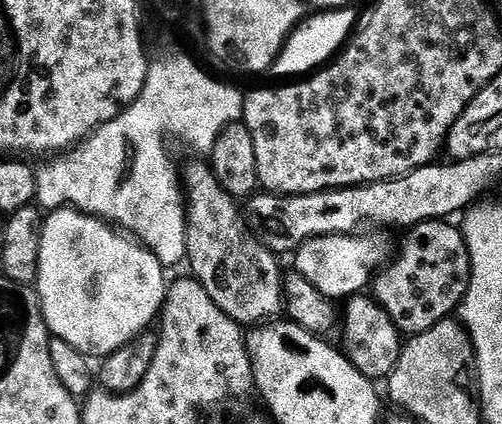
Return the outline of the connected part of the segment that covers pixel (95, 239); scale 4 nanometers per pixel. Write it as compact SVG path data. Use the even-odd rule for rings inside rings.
M70 207L58 208L46 214L43 222L42 233L40 235L39 259L38 259L38 278L37 290L39 292L39 304L43 307L43 318L48 330L58 340L64 341L71 348L82 351L84 354L103 353L110 355L120 349L128 348L136 340L137 335L148 332L147 328L151 324L156 324L157 318L165 308L165 302L169 296L169 280L165 274L165 266L157 259L157 255L151 252L146 245L140 243L134 236L112 227L108 222L90 214L84 213L79 209Z

